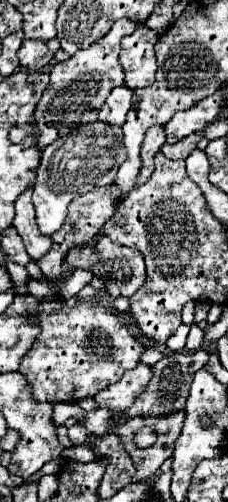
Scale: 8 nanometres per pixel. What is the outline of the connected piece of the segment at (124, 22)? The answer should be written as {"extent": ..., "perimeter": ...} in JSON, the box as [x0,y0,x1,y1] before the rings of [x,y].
{"extent":[35,19,137,151],"perimeter":[[[119,19],[103,39],[95,41],[95,45],[81,49],[79,53],[71,55],[63,63],[57,63],[51,69],[51,81],[43,91],[41,101],[35,109],[35,125],[39,129],[39,139],[37,139],[39,151],[43,151],[55,139],[73,131],[75,127],[79,127],[79,123],[95,121],[107,95],[115,87],[125,85],[125,71],[119,65],[119,41],[123,35],[135,31],[135,27],[137,23],[129,19]]]}

